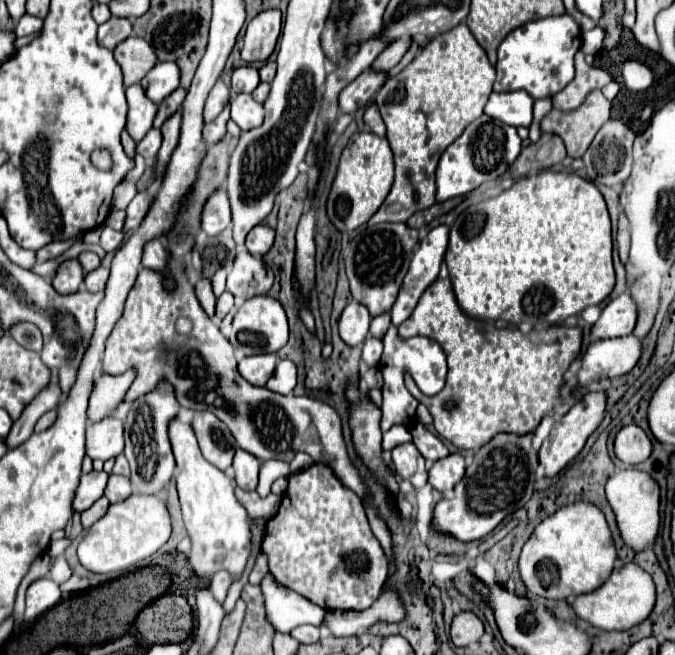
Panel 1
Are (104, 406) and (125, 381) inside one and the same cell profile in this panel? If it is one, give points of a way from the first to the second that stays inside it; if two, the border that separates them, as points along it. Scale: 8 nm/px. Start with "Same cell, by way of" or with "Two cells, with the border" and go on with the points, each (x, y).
Same cell, by way of (113, 395)

